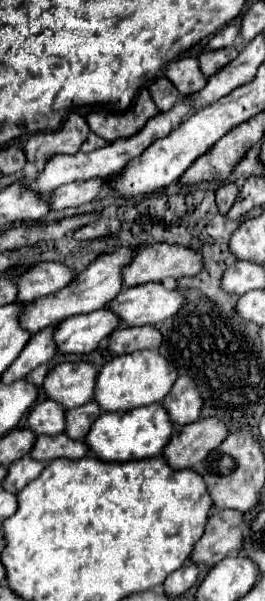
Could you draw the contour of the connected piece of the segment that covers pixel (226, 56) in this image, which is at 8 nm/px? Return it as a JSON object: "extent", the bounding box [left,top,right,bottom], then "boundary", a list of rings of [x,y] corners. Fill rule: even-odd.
{"extent":[199,46,237,78],"boundary":[[[233,46],[221,48],[221,50],[207,50],[199,56],[199,68],[205,78],[211,78],[235,58],[237,58],[237,48]]]}

